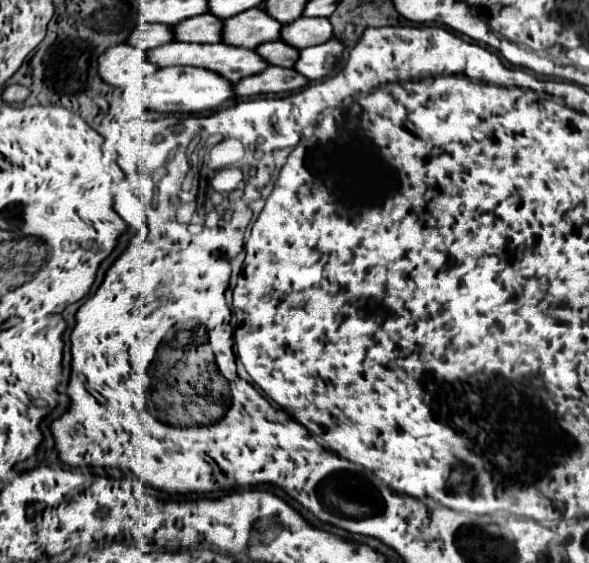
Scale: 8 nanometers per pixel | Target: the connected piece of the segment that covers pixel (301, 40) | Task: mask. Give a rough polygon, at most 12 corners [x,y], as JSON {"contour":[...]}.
{"contour":[[328,18],[284,26],[282,40],[298,50],[332,38]]}

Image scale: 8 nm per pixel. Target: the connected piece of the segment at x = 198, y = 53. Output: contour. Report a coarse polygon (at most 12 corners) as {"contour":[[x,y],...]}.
{"contour":[[164,44],[148,52],[160,66],[202,66],[232,82],[270,64],[232,44]]}

